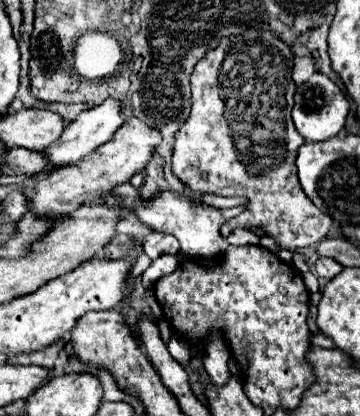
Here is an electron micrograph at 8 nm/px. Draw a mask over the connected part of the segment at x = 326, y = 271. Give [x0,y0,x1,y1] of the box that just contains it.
[316,257,342,279]

